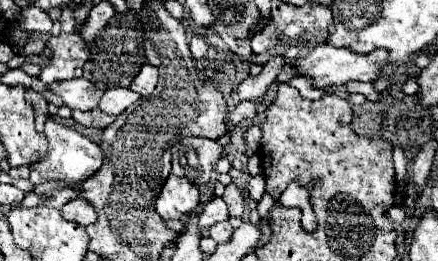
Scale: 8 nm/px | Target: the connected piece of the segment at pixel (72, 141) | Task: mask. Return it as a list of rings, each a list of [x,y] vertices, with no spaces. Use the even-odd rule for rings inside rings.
[[[50,119],[46,121],[44,135],[48,137],[50,151],[48,151],[48,159],[42,159],[40,163],[30,165],[30,181],[34,185],[46,183],[50,179],[62,179],[66,183],[80,183],[80,181],[88,179],[92,173],[96,173],[100,169],[100,165],[102,165],[102,151],[88,137],[84,137],[78,131],[68,129],[64,125],[58,125],[56,131],[54,131],[54,135],[50,135]]]

